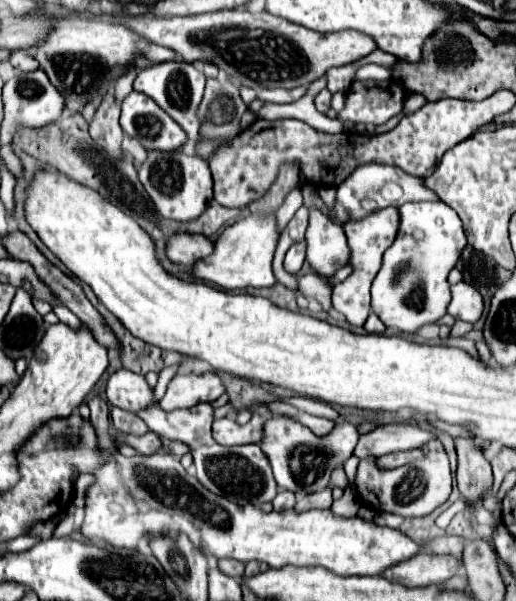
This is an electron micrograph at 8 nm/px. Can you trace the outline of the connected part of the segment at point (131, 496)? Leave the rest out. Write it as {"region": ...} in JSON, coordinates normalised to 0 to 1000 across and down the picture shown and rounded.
{"region":[[[219,754],[211,757],[211,767],[200,770],[200,777],[188,777],[188,787],[180,787],[184,800],[180,807],[172,807],[169,820],[165,820],[165,864],[153,877],[157,890],[165,890],[169,897],[196,897],[203,900],[207,907],[223,910],[223,913],[266,913],[266,903],[269,900],[289,900],[289,894],[328,894],[328,897],[339,897],[351,890],[351,887],[362,887],[362,894],[370,897],[370,903],[382,910],[382,913],[393,913],[397,923],[413,923],[421,930],[432,930],[432,927],[448,927],[448,930],[459,930],[459,933],[506,933],[506,937],[517,937],[521,943],[529,947],[541,947],[541,943],[552,943],[552,940],[572,940],[572,943],[630,943],[634,950],[649,953],[649,957],[738,957],[750,943],[766,940],[766,937],[777,937],[793,927],[800,927],[804,920],[812,920],[812,907],[804,907],[789,890],[781,890],[777,884],[766,884],[758,877],[734,877],[727,870],[715,870],[715,867],[703,867],[700,860],[657,860],[657,857],[645,857],[641,847],[630,847],[630,850],[587,850],[587,854],[576,854],[572,847],[556,847],[552,854],[541,854],[541,850],[525,850],[525,854],[514,854],[506,850],[506,844],[494,844],[494,840],[455,840],[448,834],[440,834],[436,827],[421,827],[417,820],[405,820],[405,814],[397,814],[382,794],[366,790],[355,774],[347,770],[347,760],[343,757],[331,757],[331,754],[293,754],[293,757],[258,757],[258,760],[242,760],[234,754]]]}

